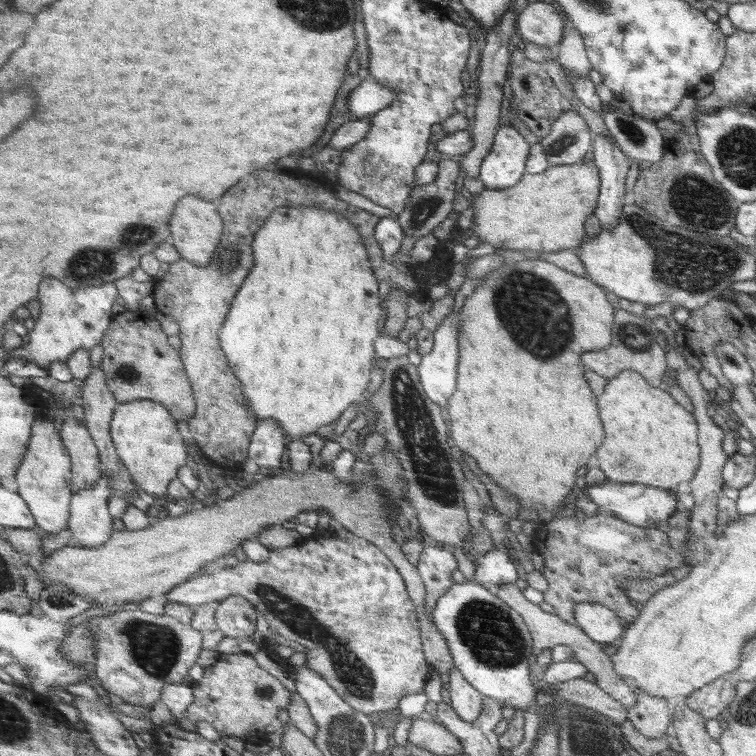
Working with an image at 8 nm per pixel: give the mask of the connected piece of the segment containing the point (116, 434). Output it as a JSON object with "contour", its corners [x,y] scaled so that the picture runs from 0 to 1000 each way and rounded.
{"contour":[[[188,528],[159,534],[148,560],[149,581],[161,608],[184,643],[193,651],[224,660],[224,647],[233,627],[242,620],[249,601],[233,566],[233,553],[212,532]]]}

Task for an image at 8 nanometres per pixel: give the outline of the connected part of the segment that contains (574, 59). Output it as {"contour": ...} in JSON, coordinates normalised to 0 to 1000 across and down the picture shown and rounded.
{"contour":[[[749,26],[745,37],[745,54],[741,63],[734,66],[734,77],[743,93],[776,101],[783,91],[782,78],[776,74],[776,65],[772,61],[772,50],[767,41]]]}

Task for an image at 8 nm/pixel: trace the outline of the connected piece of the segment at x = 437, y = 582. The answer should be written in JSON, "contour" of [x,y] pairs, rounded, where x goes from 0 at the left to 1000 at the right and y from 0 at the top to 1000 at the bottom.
{"contour":[[[562,716],[550,753],[554,754],[563,779],[561,803],[563,808],[574,811],[577,791],[585,788],[590,778],[595,778],[602,771],[598,757],[606,755],[606,742],[601,737],[599,726],[590,721]]]}

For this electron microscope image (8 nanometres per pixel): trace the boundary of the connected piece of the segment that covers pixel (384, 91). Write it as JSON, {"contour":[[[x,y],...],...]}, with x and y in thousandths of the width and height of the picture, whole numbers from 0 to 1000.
{"contour":[[[492,99],[487,106],[479,108],[479,114],[468,116],[463,122],[463,149],[467,159],[492,152],[500,146],[505,146],[508,140],[519,138],[519,132],[524,130],[524,120],[516,115],[497,107]]]}

